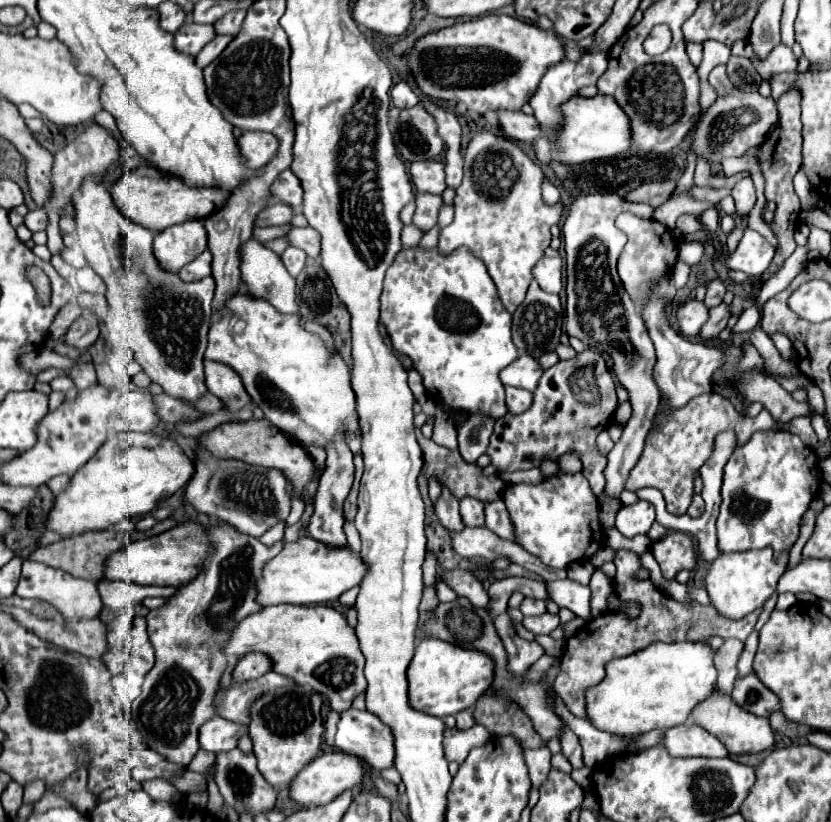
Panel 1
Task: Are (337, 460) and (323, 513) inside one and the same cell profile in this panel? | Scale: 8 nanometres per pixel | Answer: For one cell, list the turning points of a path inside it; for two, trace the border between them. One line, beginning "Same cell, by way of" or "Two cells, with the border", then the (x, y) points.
Same cell, by way of (324, 487)

